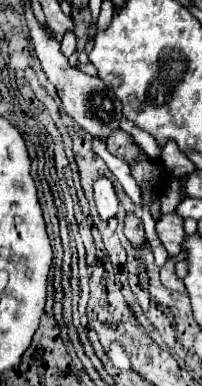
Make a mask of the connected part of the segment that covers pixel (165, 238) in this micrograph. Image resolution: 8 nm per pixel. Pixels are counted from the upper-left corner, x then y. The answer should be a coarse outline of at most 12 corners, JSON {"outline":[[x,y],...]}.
{"outline":[[176,210],[156,222],[156,234],[172,256],[184,242],[182,218]]}

